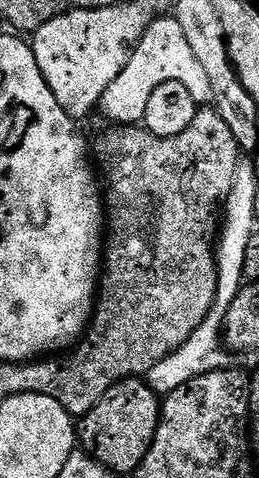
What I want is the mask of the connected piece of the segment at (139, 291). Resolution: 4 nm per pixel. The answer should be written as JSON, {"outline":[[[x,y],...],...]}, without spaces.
{"outline":[[[214,109],[196,110],[193,125],[189,125],[189,129],[185,129],[185,133],[177,133],[177,137],[169,137],[168,139],[157,137],[152,131],[148,131],[139,125],[115,125],[112,127],[115,128],[112,131],[105,132],[100,137],[99,144],[96,147],[94,144],[93,147],[93,155],[97,160],[98,170],[105,180],[105,243],[107,239],[107,251],[105,247],[101,255],[101,278],[97,288],[97,302],[93,318],[82,343],[78,347],[74,348],[66,357],[60,358],[54,365],[43,365],[32,370],[27,375],[29,377],[27,383],[25,383],[26,390],[45,397],[45,401],[52,403],[58,409],[60,416],[63,417],[67,417],[67,415],[85,416],[93,404],[101,401],[101,397],[105,397],[105,393],[109,393],[109,389],[113,389],[113,385],[122,383],[124,379],[139,373],[135,371],[141,370],[140,372],[142,372],[144,369],[151,367],[153,357],[162,356],[164,354],[162,351],[166,347],[175,349],[186,342],[192,331],[199,326],[208,312],[212,310],[211,302],[215,299],[215,273],[217,274],[217,267],[213,262],[213,241],[207,238],[207,231],[213,221],[213,213],[217,205],[219,207],[224,204],[230,195],[232,187],[234,187],[237,170],[241,167],[241,161],[239,161],[241,152],[237,141],[233,137],[227,122]]]}

